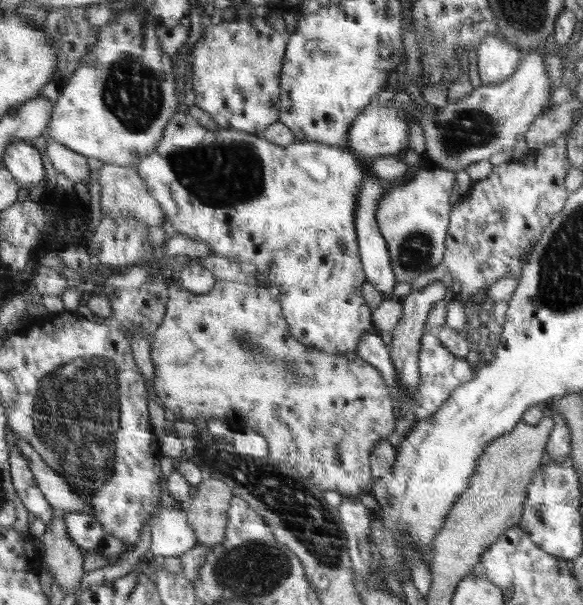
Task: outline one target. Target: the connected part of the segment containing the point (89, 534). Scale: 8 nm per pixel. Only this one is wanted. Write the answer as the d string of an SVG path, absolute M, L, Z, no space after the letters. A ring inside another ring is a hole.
M85 512L64 514L64 517L68 537L81 552L86 554L86 551L94 551L102 545L104 529L98 519Z

